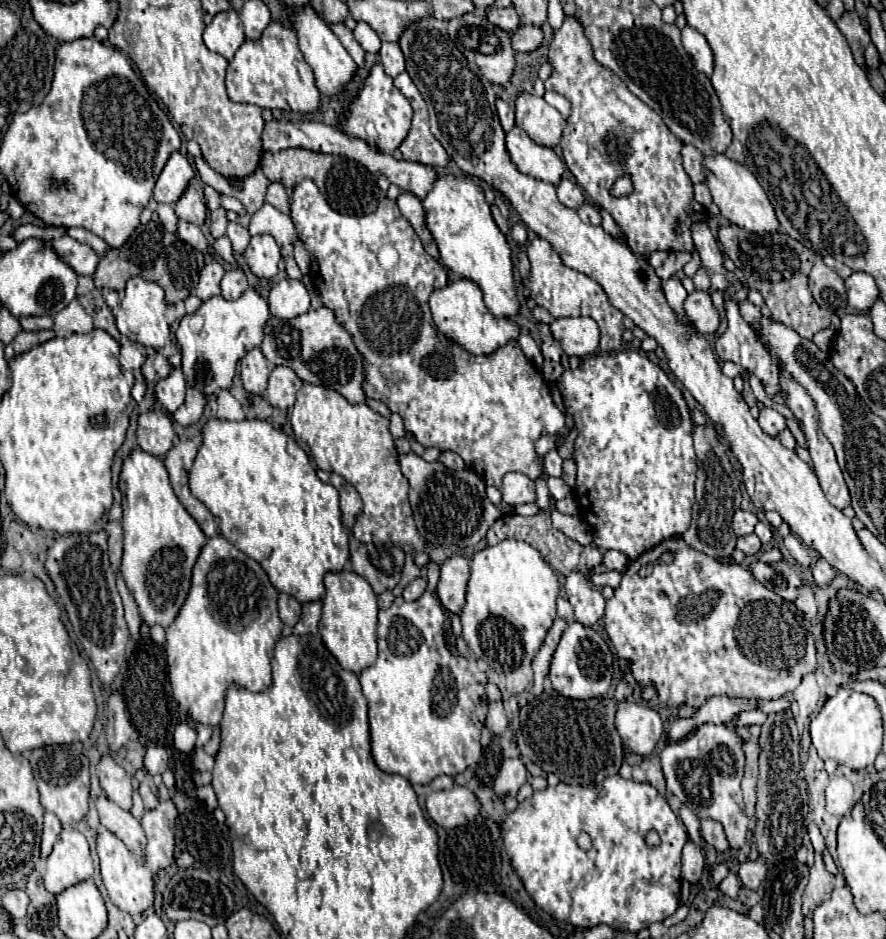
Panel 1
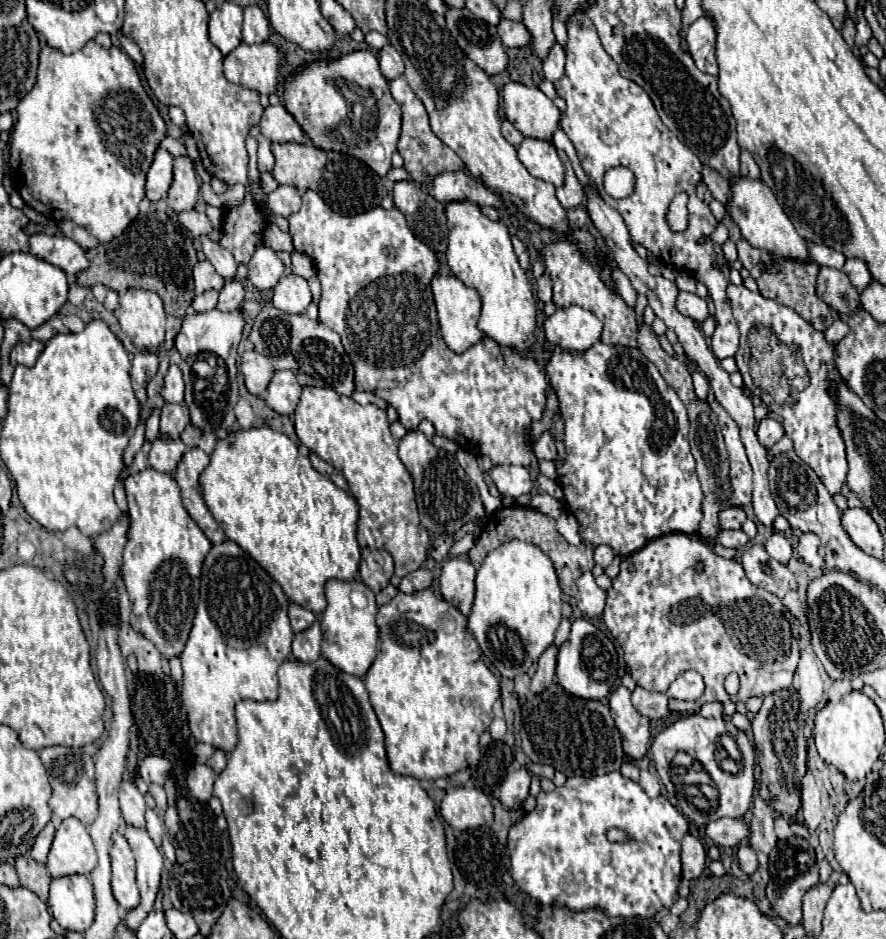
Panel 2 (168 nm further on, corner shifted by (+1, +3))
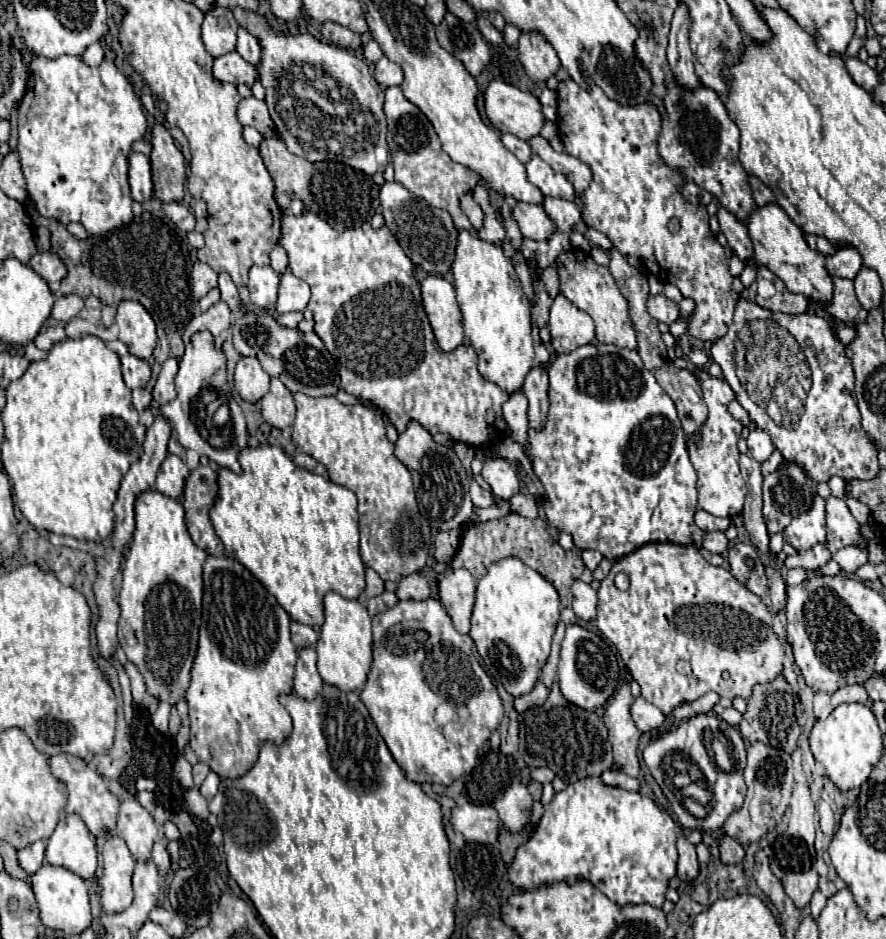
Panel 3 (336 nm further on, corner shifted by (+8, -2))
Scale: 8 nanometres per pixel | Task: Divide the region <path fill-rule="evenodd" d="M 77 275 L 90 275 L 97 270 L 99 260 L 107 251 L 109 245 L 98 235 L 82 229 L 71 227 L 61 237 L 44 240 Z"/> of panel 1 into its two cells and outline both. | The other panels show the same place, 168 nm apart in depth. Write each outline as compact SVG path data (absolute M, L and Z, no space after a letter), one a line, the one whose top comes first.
M71 227L69 230L66 230L66 234L70 235L71 238L76 239L78 243L84 243L91 247L100 258L110 250L109 245L105 243L104 239L91 233L91 231L87 231L87 229Z
M65 234L61 237L44 240L48 245L77 275L90 275L97 270L100 257L84 243L78 243L76 239Z

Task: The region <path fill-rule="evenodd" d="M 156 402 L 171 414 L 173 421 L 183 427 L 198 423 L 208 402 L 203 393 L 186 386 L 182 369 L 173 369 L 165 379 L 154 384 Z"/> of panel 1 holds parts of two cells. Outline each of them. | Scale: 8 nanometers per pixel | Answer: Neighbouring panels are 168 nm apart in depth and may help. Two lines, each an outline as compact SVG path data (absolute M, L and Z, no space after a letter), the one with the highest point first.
M173 369L165 379L160 379L154 384L154 395L156 402L162 404L170 414L177 412L185 401L186 397L186 379L182 369Z
M188 388L186 389L183 405L181 405L180 409L177 409L177 412L171 414L171 418L183 427L194 425L201 418L207 402L203 393L196 389Z

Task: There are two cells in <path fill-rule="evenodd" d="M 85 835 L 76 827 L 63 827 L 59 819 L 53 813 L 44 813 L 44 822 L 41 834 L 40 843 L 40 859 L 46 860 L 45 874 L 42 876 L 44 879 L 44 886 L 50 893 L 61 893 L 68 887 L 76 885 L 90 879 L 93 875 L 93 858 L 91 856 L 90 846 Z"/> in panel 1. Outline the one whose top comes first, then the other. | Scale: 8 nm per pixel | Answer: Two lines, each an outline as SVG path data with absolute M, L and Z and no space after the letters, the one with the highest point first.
M44 813L44 822L41 834L40 843L40 859L47 859L47 856L51 854L53 844L56 843L59 838L63 826L53 813Z
M63 827L59 838L47 856L44 886L50 893L61 893L68 887L90 879L93 875L93 858L85 835L76 827Z

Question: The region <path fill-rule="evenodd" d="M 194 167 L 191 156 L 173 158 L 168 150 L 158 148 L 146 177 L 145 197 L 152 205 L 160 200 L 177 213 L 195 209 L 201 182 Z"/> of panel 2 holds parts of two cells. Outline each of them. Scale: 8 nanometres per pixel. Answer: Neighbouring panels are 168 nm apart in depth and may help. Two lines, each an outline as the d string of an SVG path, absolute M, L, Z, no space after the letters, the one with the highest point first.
M158 148L154 154L152 167L148 171L145 185L145 197L151 201L152 205L156 202L164 202L170 186L172 186L174 174L174 158L168 150Z
M191 156L174 158L173 182L164 199L165 206L174 212L192 210L197 206L201 182L194 167Z

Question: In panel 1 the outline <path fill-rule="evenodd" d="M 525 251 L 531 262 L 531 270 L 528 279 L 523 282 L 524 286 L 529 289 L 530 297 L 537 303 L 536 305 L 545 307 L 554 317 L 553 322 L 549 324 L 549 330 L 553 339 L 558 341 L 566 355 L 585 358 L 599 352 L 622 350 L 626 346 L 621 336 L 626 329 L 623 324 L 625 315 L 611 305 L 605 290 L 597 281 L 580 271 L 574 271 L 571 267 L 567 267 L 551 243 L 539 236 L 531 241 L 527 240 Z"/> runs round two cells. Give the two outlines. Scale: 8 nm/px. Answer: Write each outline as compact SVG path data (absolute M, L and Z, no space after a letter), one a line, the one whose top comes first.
M537 236L527 240L525 246L526 255L531 262L530 274L523 283L531 293L530 297L543 306L554 319L585 316L592 317L600 329L599 352L614 352L622 350L626 346L622 339L625 315L611 305L605 290L597 281L580 271L574 271L567 267L561 257L555 252L553 246L546 239Z
M592 317L553 318L549 330L569 357L585 358L599 353L600 329Z

